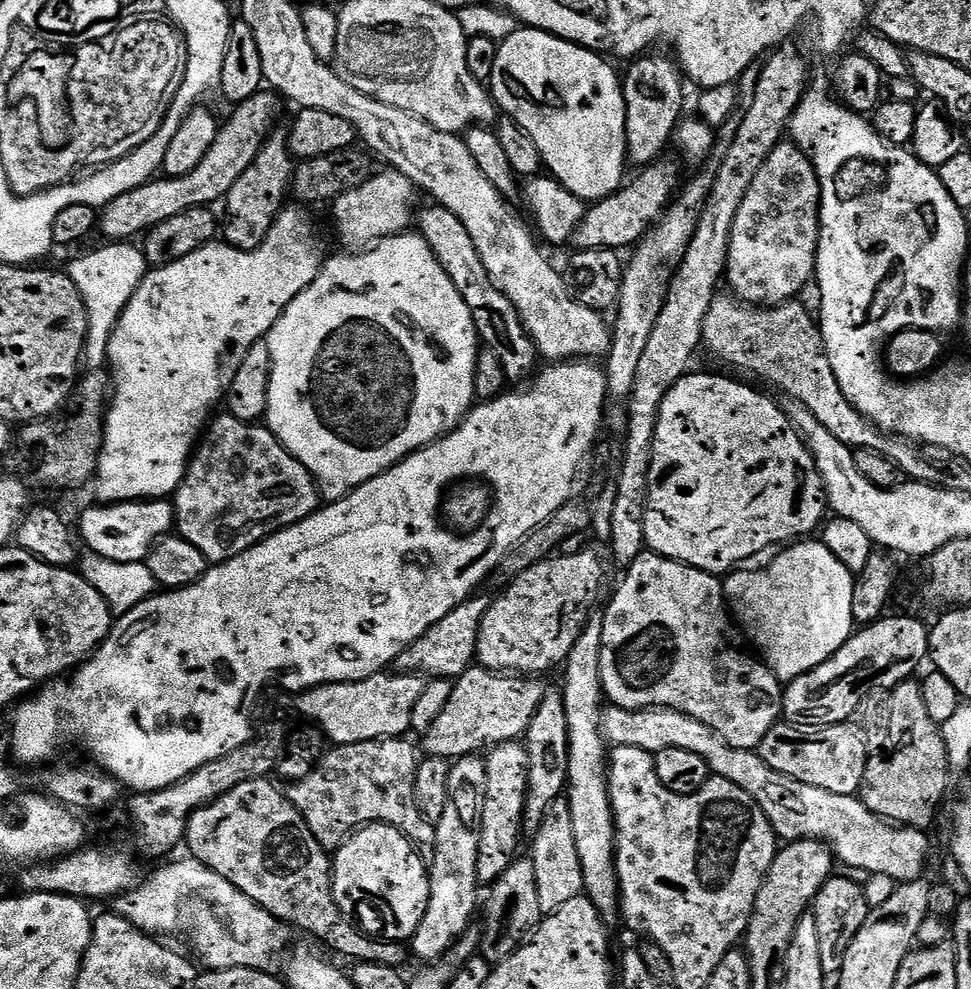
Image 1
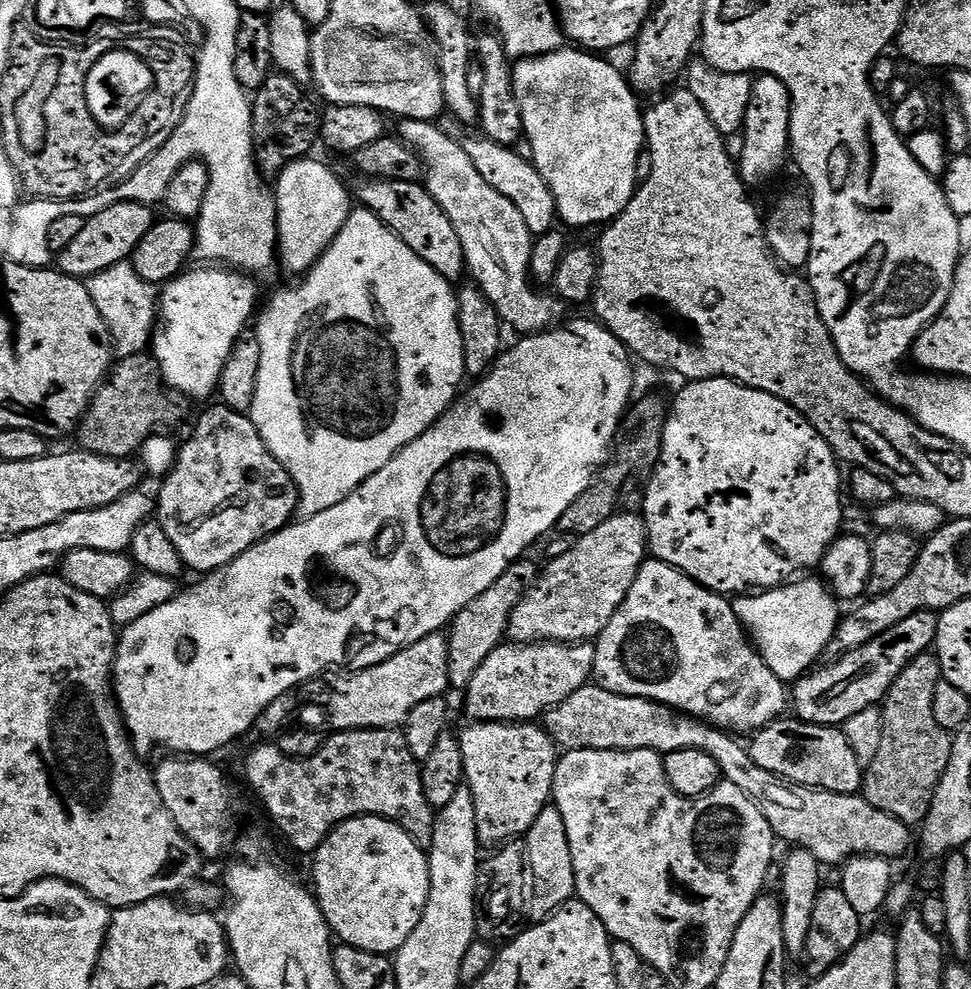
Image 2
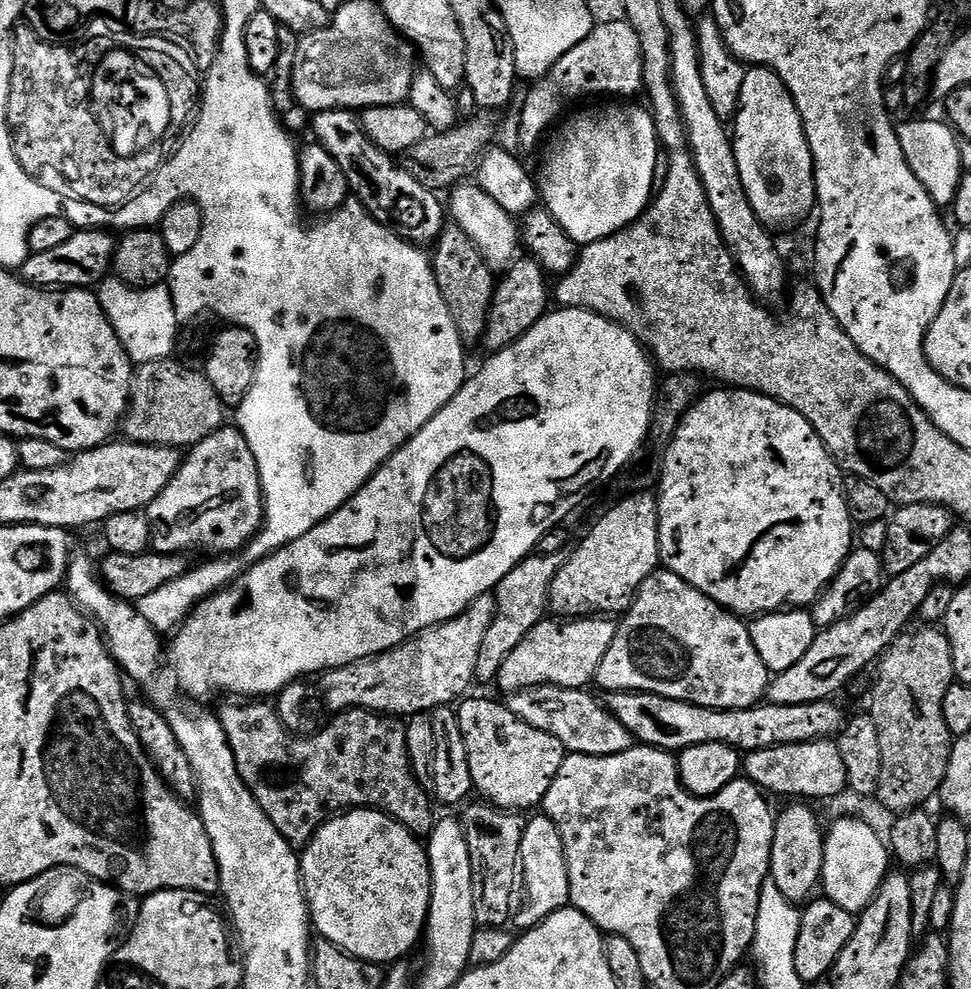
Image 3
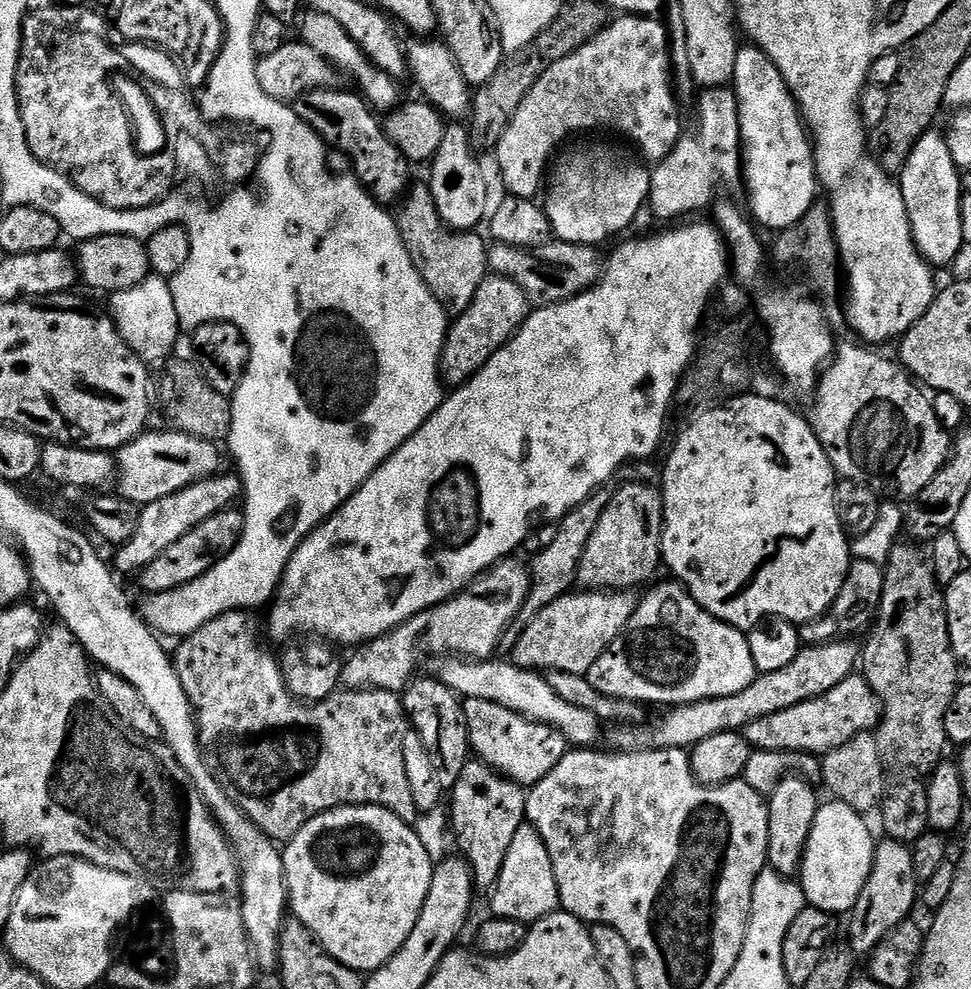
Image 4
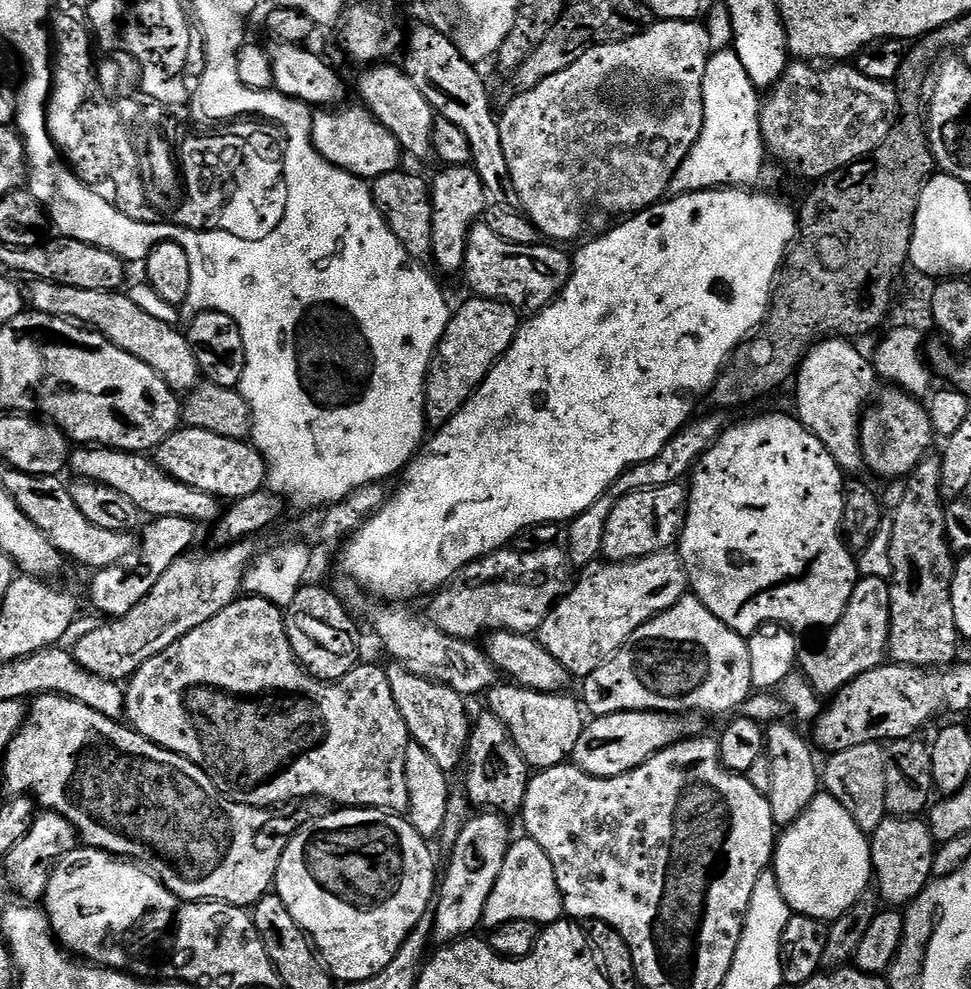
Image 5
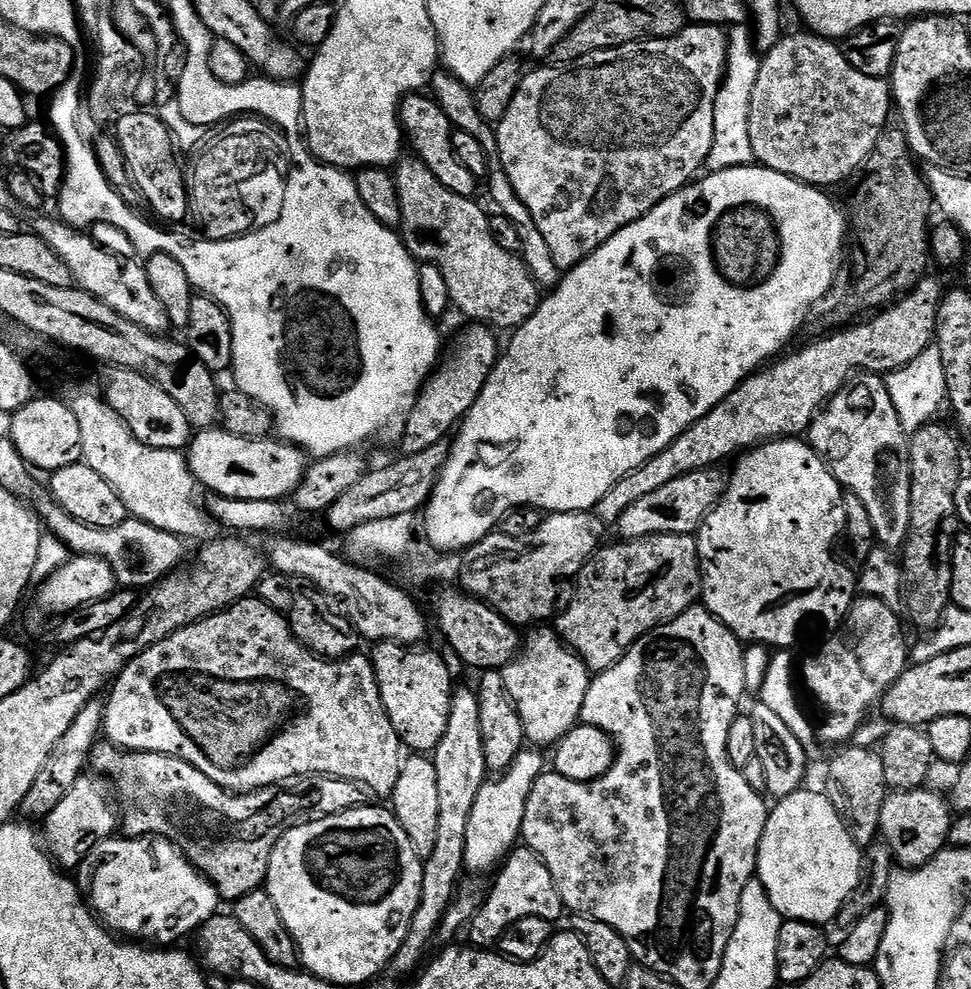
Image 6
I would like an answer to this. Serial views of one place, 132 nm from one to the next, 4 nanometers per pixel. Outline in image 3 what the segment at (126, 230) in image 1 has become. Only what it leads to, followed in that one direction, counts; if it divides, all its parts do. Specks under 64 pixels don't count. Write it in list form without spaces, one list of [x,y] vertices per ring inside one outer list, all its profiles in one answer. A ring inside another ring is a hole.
[[[102,228],[76,230],[73,231],[70,242],[57,246],[55,250],[46,250],[43,254],[31,253],[28,261],[18,270],[18,275],[20,279],[25,280],[28,284],[36,285],[37,288],[51,288],[53,290],[61,288],[91,289],[93,286],[99,285],[109,275],[112,266],[112,255],[116,252],[117,243],[117,237],[111,231]]]

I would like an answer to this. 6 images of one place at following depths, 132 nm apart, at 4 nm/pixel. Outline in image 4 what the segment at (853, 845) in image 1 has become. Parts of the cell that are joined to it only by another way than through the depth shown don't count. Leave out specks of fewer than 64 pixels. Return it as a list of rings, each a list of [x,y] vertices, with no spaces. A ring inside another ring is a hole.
[[[448,656],[439,661],[440,665],[437,666],[434,676],[464,700],[486,698],[486,702],[498,702],[498,706],[506,706],[506,710],[514,710],[514,714],[524,716],[527,720],[556,728],[569,745],[595,745],[592,743],[599,738],[602,728],[602,721],[597,716],[590,714],[590,710],[581,710],[571,702],[566,702],[541,673],[519,668],[507,659],[504,659],[505,661],[500,659],[469,660]]]

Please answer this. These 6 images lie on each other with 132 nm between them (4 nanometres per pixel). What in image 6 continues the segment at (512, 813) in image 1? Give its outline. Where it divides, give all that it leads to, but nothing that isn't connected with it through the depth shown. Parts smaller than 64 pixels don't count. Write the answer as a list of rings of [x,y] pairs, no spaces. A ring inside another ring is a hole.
[[[544,626],[536,631],[540,630],[541,632],[534,633],[529,640],[527,637],[523,641],[520,655],[515,660],[511,660],[502,671],[506,690],[510,694],[512,703],[516,706],[518,718],[522,722],[525,741],[532,746],[544,746],[540,744],[555,746],[566,733],[581,723],[582,702],[586,702],[586,690],[592,684],[592,676],[580,655],[572,651],[551,627]]]

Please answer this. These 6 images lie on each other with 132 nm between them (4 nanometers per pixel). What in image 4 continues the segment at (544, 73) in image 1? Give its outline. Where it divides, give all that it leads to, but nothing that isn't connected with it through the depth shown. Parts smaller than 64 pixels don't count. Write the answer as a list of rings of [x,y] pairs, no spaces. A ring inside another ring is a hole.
[[[592,148],[589,152],[570,157],[565,164],[558,164],[546,188],[548,201],[542,204],[557,241],[600,246],[607,236],[630,227],[640,207],[644,208],[649,203],[651,171],[644,169],[643,163],[640,165],[632,160],[619,160],[612,148]]]

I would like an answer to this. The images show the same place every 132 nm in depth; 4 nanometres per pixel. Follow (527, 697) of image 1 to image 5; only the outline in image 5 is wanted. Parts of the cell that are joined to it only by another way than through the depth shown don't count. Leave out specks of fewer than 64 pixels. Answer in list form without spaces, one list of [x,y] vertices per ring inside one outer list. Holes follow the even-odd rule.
[[[665,550],[643,556],[637,560],[617,560],[615,562],[597,562],[587,564],[579,573],[580,581],[573,583],[564,595],[556,601],[556,605],[548,612],[548,616],[538,629],[538,639],[574,678],[583,678],[594,674],[598,666],[611,660],[615,652],[619,652],[638,630],[648,620],[653,620],[660,612],[673,608],[689,591],[688,575],[684,563],[680,560],[679,551]]]

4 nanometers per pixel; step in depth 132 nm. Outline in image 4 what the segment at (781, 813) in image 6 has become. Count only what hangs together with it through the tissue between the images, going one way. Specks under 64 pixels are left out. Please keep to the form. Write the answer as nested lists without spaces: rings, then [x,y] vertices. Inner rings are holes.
[[[821,803],[816,811],[814,826],[808,839],[804,862],[798,873],[798,882],[804,888],[804,899],[811,907],[833,914],[851,913],[870,878],[876,853],[877,837],[872,837],[861,813],[849,804]]]

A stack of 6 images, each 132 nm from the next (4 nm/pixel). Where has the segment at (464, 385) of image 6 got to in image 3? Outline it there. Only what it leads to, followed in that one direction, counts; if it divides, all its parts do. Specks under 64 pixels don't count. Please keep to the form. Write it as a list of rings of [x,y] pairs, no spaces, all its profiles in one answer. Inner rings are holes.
[[[529,256],[517,257],[503,276],[499,279],[492,298],[491,312],[482,341],[483,347],[486,346],[490,352],[500,351],[528,332],[547,313],[550,306],[550,286],[546,284],[548,276],[537,260]]]

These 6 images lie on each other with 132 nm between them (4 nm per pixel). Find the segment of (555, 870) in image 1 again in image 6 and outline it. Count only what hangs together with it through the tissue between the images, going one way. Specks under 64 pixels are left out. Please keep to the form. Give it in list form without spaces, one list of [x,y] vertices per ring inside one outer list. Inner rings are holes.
[[[528,847],[513,848],[495,873],[494,879],[496,881],[493,882],[492,889],[488,896],[486,892],[466,932],[475,947],[481,950],[491,949],[506,929],[522,918],[546,918],[556,922],[560,915],[565,915],[566,909],[558,894],[558,886],[554,886],[554,878],[550,878],[550,870],[538,853],[530,851]]]

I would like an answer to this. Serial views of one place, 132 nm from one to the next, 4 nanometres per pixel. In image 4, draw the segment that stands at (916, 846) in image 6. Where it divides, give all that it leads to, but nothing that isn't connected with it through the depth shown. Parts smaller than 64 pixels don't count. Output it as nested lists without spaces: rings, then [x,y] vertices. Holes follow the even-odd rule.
[[[884,838],[876,845],[870,878],[858,898],[852,919],[850,947],[857,954],[871,954],[902,921],[913,915],[912,907],[918,904],[922,884],[916,875],[913,849],[900,840]]]

